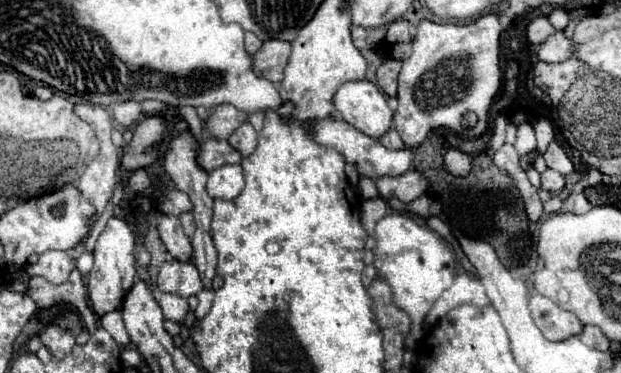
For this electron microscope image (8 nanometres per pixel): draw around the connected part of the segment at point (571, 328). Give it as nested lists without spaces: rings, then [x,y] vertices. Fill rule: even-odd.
[[[535,294],[531,296],[529,302],[531,308],[531,316],[537,324],[537,328],[543,332],[545,338],[553,340],[553,342],[563,342],[569,340],[577,334],[581,334],[583,324],[579,322],[579,318],[563,308],[559,308],[555,302],[551,302],[549,298]]]

